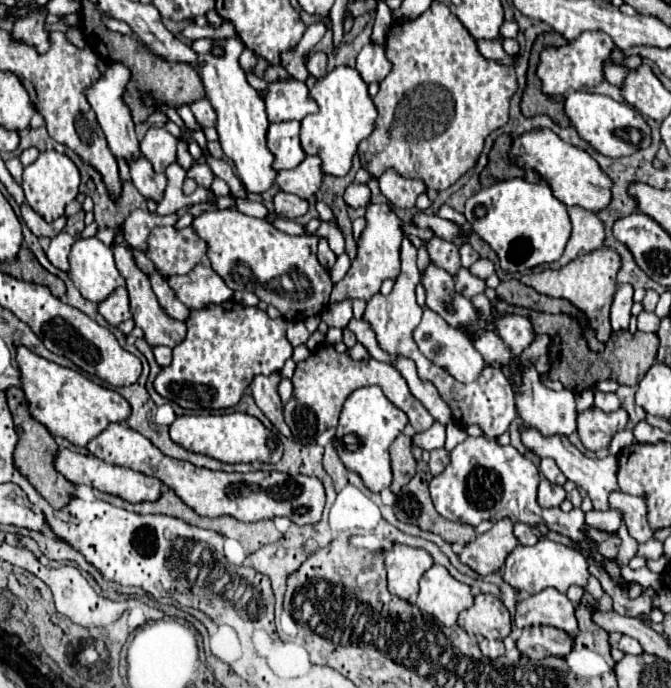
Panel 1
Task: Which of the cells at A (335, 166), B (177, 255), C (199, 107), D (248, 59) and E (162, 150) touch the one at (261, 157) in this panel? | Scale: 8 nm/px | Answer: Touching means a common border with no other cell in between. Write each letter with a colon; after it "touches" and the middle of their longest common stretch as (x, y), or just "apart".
A: apart
B: apart
C: touches (212, 108)
D: touches (239, 62)
E: apart

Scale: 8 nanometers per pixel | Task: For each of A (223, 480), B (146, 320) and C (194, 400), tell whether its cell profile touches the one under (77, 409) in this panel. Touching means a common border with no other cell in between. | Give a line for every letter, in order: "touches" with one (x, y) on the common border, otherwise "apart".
A: touches (103, 429)
B: apart
C: apart

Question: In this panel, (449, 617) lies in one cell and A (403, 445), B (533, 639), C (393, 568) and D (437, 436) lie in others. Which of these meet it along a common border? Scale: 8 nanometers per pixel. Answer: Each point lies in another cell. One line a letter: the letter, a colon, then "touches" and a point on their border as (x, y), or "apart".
A: apart
B: apart
C: touches (419, 582)
D: apart

